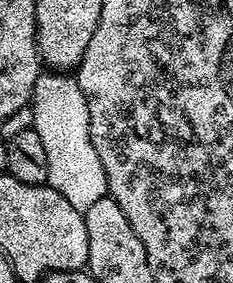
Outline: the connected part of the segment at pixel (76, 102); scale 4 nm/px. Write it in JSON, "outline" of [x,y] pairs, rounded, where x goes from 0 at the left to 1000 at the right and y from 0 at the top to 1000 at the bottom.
{"outline":[[[193,251],[159,276],[133,375],[146,399],[137,456],[185,491],[185,523],[202,534],[206,650],[305,731],[369,742],[391,717],[442,703],[468,678],[459,633],[433,640],[442,576],[408,548],[382,459],[382,396],[373,350],[339,307],[326,269],[262,251]]]}

